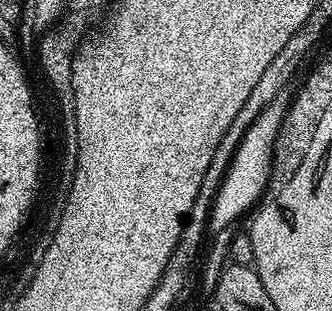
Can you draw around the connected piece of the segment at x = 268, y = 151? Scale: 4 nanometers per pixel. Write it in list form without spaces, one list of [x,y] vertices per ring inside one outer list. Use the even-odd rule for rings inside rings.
[[[284,90],[276,97],[272,97],[272,101],[268,101],[268,105],[260,113],[260,117],[256,117],[256,121],[252,121],[252,125],[248,125],[248,132],[241,139],[229,169],[226,170],[226,175],[222,179],[217,196],[214,198],[208,220],[209,228],[212,231],[222,231],[228,228],[246,211],[248,213],[262,198],[272,170],[274,145],[282,128],[286,110],[290,107],[291,98],[289,90]]]

